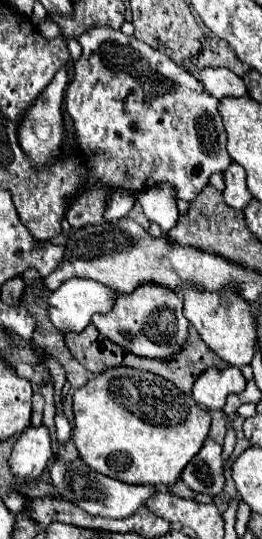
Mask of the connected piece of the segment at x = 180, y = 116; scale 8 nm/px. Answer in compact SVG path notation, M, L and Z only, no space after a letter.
M94 27L94 29L86 29L82 35L76 37L78 43L82 45L82 57L74 63L74 79L72 83L68 85L66 89L66 99L64 99L64 105L66 105L66 113L70 115L72 119L72 127L76 129L76 147L84 153L86 161L86 189L82 189L82 193L76 193L70 201L68 201L68 207L66 207L66 219L68 223L74 227L74 229L82 229L86 225L102 225L104 223L104 211L106 211L106 205L110 203L110 197L116 193L116 191L122 191L122 193L134 193L138 195L140 191L146 191L146 189L152 189L156 185L162 185L162 183L168 183L176 197L178 199L184 199L184 201L192 201L200 191L202 187L208 183L208 179L216 173L216 171L224 171L230 167L232 163L232 157L228 155L226 151L226 131L224 131L224 125L222 125L222 119L220 119L220 113L218 113L218 99L210 97L204 89L202 89L202 83L188 71L184 71L182 67L178 67L174 61L170 61L164 53L160 53L158 49L138 41L136 37L126 37L122 31L116 31L116 29L110 29L110 27Z

